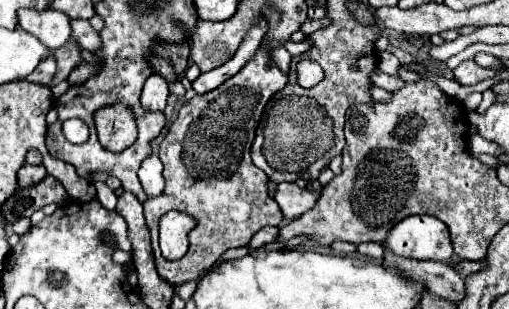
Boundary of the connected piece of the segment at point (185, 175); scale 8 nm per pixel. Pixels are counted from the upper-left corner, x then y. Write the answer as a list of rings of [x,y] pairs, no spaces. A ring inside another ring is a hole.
[[[259,48],[255,58],[241,68],[239,74],[229,78],[225,84],[219,88],[211,90],[209,94],[195,96],[191,102],[187,102],[181,110],[177,120],[171,124],[167,136],[161,142],[159,158],[165,166],[163,176],[165,176],[165,190],[159,198],[151,198],[143,204],[145,208],[145,220],[151,230],[151,246],[153,246],[153,256],[155,256],[155,266],[157,272],[163,280],[167,280],[173,286],[179,286],[189,280],[197,280],[201,272],[211,268],[229,248],[241,248],[251,242],[251,238],[263,228],[263,226],[279,226],[283,220],[283,214],[277,206],[277,202],[269,196],[267,192],[267,174],[259,170],[251,162],[251,144],[255,138],[255,130],[259,126],[261,114],[265,110],[265,104],[269,98],[283,90],[287,84],[287,76],[273,68],[269,62],[269,48]],[[169,210],[183,210],[191,214],[197,224],[189,233],[189,249],[185,258],[169,262],[161,256],[161,250],[157,246],[157,222],[159,214],[165,214]]]

